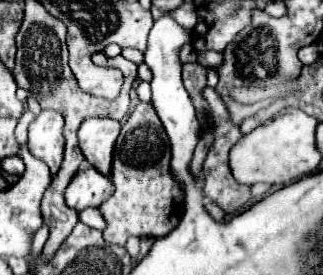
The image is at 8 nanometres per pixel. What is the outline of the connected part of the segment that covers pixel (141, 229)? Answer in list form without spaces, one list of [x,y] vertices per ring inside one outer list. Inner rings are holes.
[[[139,102],[129,120],[123,124],[113,154],[111,180],[115,194],[99,210],[107,222],[105,242],[125,246],[129,236],[161,238],[169,234],[183,214],[183,192],[169,170],[169,138],[151,102]]]

